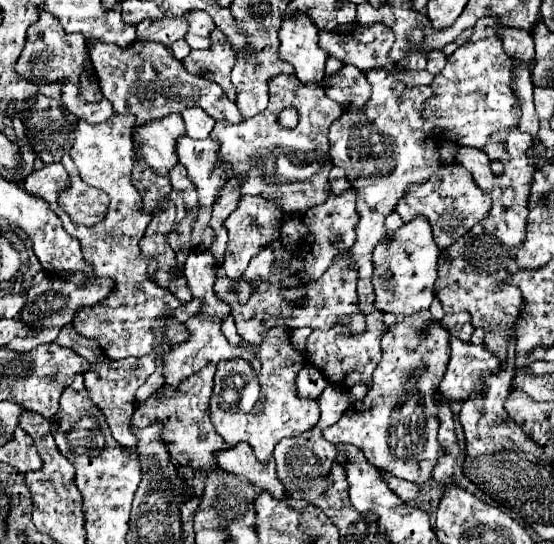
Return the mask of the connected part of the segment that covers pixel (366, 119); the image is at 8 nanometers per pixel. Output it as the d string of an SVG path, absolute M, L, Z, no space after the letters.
M385 69L365 71L367 81L373 85L371 99L355 111L345 111L339 121L329 127L333 165L347 171L347 179L357 191L357 241L349 249L351 265L357 269L357 295L359 313L371 315L375 291L371 283L373 263L371 253L377 243L387 235L385 217L395 211L399 199L403 199L411 185L423 185L441 167L435 149L435 135L423 121L423 103L433 97L431 87L407 87Z

